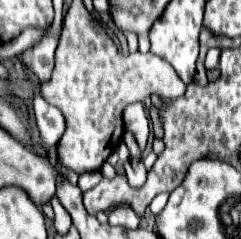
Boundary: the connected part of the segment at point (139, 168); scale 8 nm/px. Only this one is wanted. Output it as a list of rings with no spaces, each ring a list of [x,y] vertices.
[[[127,159],[125,161],[125,175],[127,175],[127,179],[129,179],[129,183],[131,185],[143,185],[145,183],[145,175],[147,175],[147,171],[145,171],[145,165],[143,165],[143,161],[141,159]]]

